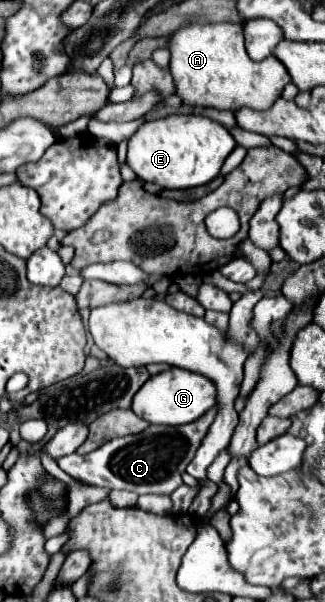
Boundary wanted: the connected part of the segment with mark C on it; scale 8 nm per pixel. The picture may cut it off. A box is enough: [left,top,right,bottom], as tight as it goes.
[57,407,217,495]

